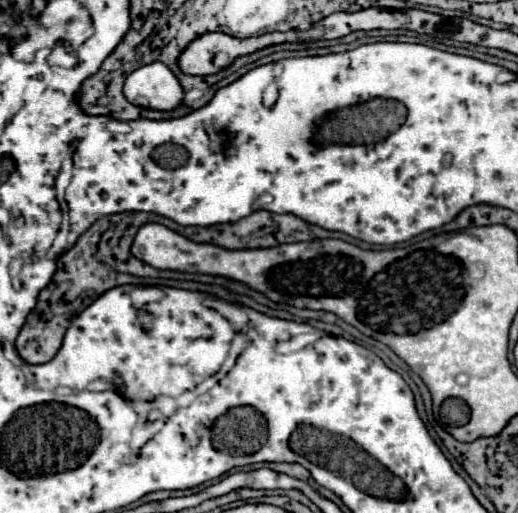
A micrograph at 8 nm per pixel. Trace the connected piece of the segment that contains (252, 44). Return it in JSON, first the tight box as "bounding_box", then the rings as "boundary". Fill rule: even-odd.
{"bounding_box":[180,30,302,76],"boundary":[[[290,30],[290,32],[272,32],[272,34],[264,34],[264,36],[256,36],[256,38],[246,38],[246,40],[240,40],[240,38],[232,38],[228,34],[222,34],[222,32],[210,32],[210,34],[204,34],[200,36],[198,40],[194,40],[180,56],[180,68],[184,74],[192,74],[192,76],[208,76],[208,74],[216,74],[220,70],[224,70],[226,66],[230,66],[236,58],[240,56],[246,56],[246,54],[252,54],[256,50],[262,50],[262,48],[268,48],[268,46],[274,46],[274,44],[284,44],[284,42],[300,42],[302,40],[302,34],[298,30]]]}

